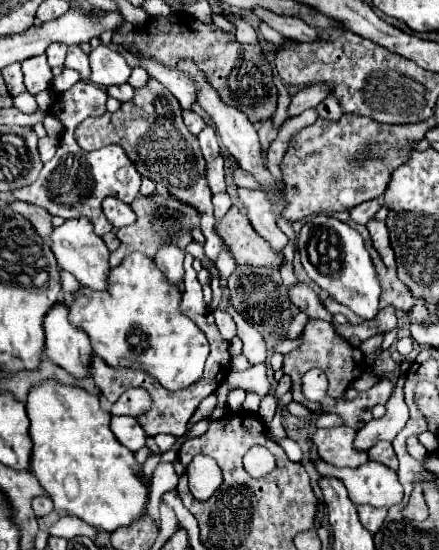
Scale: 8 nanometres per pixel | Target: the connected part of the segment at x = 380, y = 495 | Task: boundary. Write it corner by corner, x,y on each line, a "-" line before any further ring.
319,457
314,460
319,474
328,474
340,478
354,504
370,504
370,506
394,506
402,502
402,486
398,482
398,476
394,470
388,470
388,466
380,466
380,462
366,462
358,468
334,468
328,466

